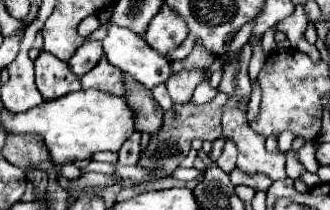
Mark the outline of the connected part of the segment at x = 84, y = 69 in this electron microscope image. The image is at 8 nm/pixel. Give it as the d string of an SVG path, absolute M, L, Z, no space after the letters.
M86 41L76 55L68 61L68 67L72 69L74 75L84 75L88 73L100 59L102 59L102 41Z

